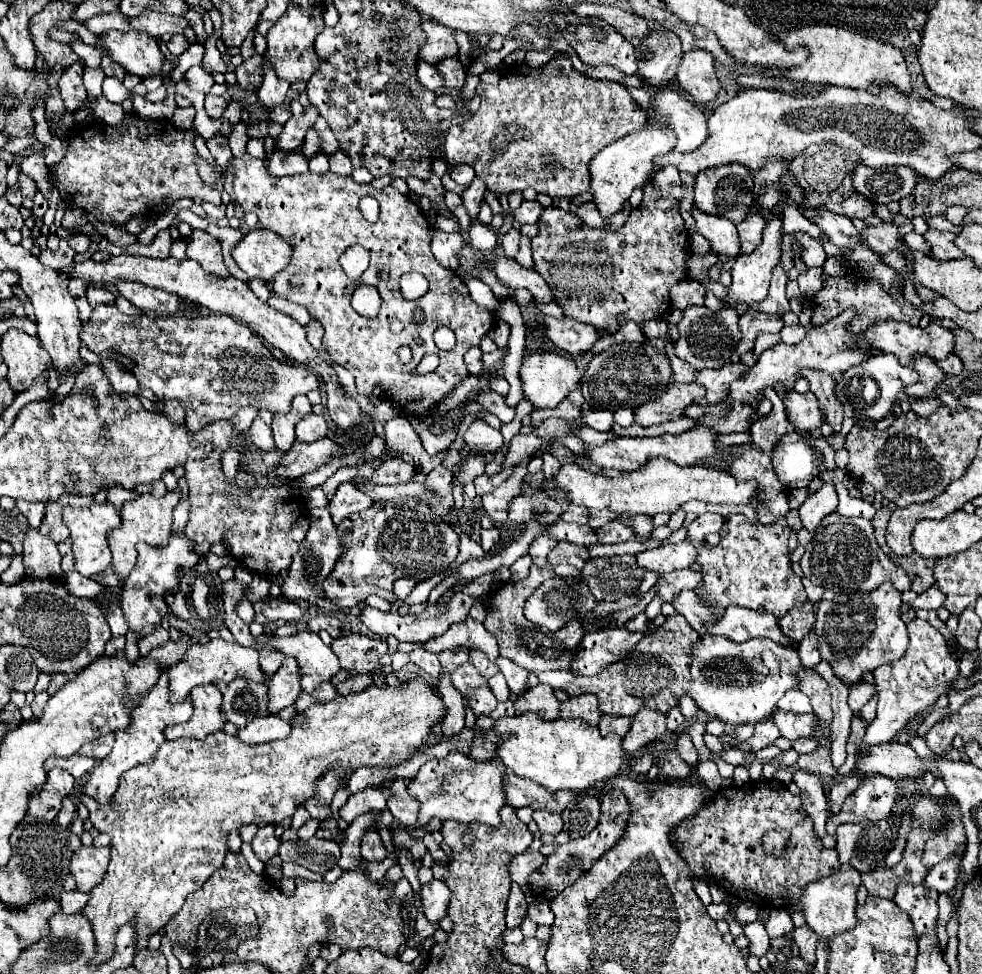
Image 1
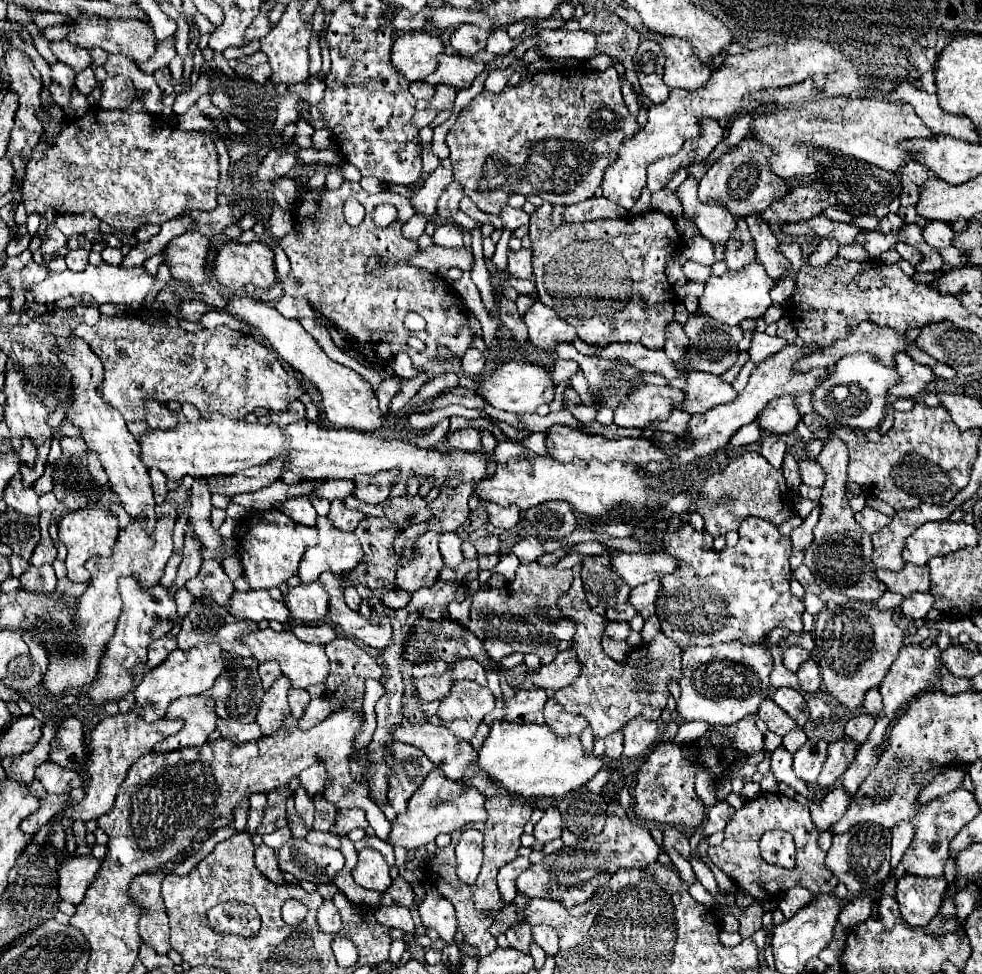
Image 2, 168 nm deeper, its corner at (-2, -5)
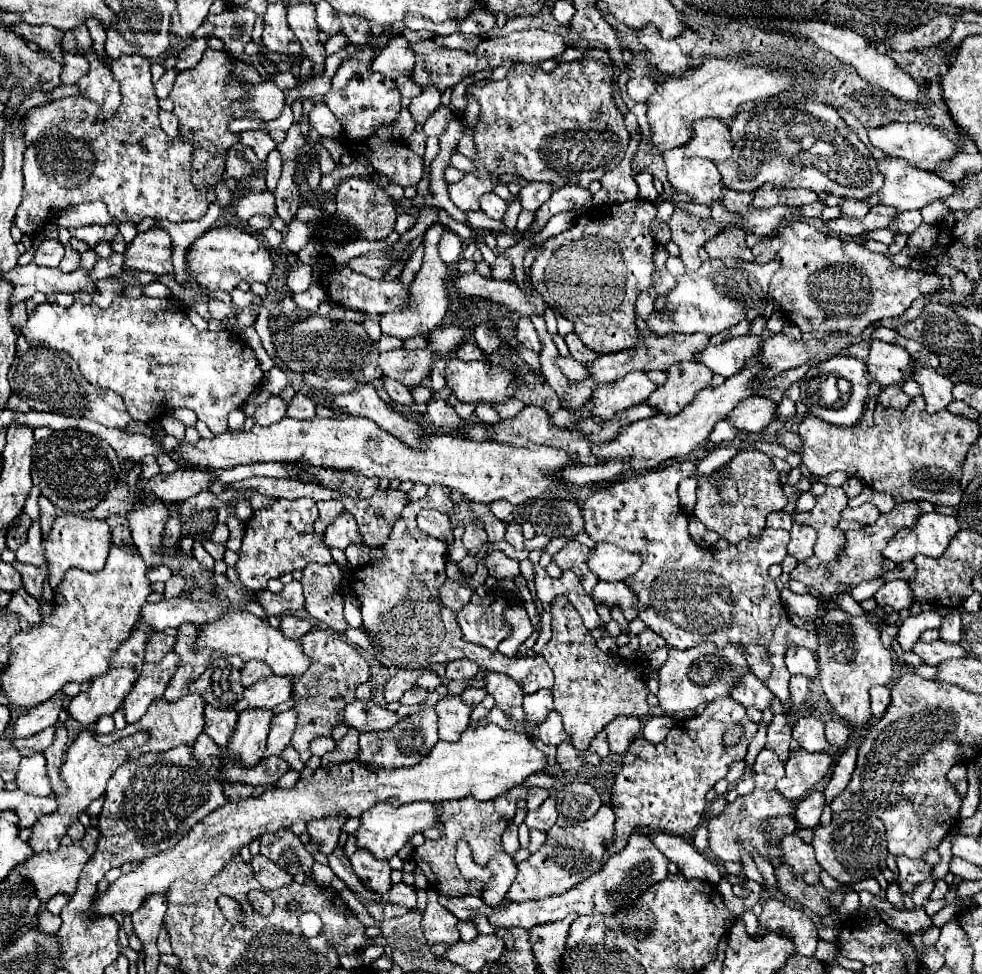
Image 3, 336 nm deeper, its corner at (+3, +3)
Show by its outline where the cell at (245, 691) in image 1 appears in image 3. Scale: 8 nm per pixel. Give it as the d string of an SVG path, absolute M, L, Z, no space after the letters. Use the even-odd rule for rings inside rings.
M212 652L206 672L190 682L190 692L200 694L214 708L234 708L244 696L244 686L240 684L242 670L244 662L238 656Z

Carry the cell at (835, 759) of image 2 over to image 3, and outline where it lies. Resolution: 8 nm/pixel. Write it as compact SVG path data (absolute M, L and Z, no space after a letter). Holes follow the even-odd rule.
M792 752L784 766L786 774L778 780L776 790L780 790L788 800L798 802L812 786L830 774L832 762L832 756L826 752Z

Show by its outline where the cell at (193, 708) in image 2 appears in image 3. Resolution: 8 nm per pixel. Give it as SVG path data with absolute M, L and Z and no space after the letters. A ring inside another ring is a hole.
M188 694L176 702L168 702L164 698L158 698L152 702L152 706L148 706L148 712L142 716L142 720L138 720L136 724L128 724L124 730L114 730L108 736L98 736L102 744L110 744L122 736L134 734L136 730L148 730L150 740L138 748L138 754L142 752L164 752L170 750L174 746L180 746L182 742L194 742L196 736L204 730L204 698L200 698L198 694Z

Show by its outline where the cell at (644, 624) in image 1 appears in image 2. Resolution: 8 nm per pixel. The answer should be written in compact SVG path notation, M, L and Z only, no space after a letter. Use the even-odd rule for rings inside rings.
M607 620L607 626L605 626L605 632L603 636L609 636L609 638L617 638L617 640L625 640L629 636L629 624L627 622L611 622Z

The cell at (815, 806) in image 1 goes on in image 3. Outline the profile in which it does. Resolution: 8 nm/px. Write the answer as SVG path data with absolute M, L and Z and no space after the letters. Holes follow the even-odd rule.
M774 716L772 724L768 726L768 740L766 748L776 752L782 762L788 760L790 754L790 738L792 738L792 728L786 722L786 716Z

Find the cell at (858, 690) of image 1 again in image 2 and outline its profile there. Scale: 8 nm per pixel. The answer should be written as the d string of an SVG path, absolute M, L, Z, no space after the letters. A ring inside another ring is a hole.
M877 688L869 690L867 696L865 696L865 704L863 704L863 710L875 718L881 716L881 710L883 710L883 702L881 702L881 694Z

